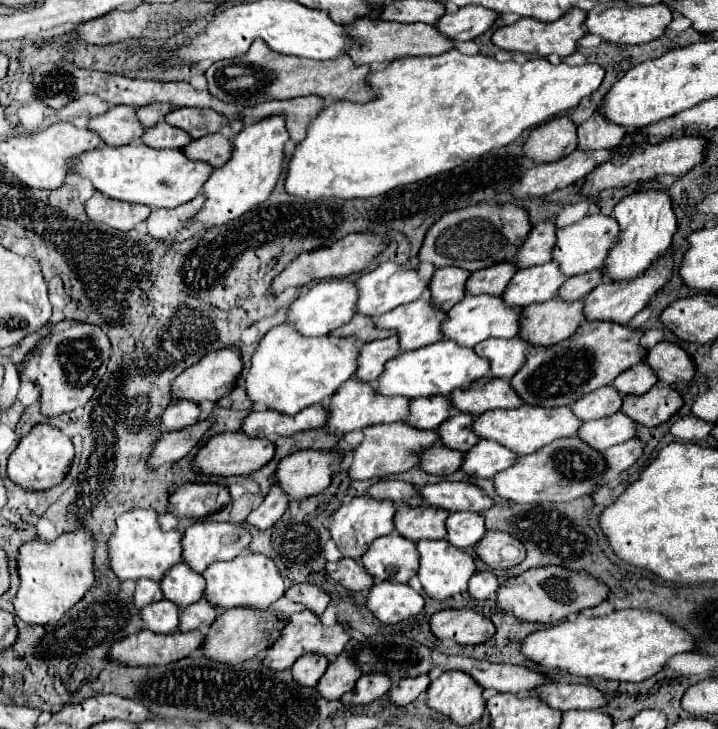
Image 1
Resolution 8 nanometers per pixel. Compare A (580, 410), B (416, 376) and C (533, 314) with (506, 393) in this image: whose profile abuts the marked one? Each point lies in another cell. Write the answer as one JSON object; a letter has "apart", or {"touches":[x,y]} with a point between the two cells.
{"A":"apart","B":{"touches":[469,384]},"C":"apart"}

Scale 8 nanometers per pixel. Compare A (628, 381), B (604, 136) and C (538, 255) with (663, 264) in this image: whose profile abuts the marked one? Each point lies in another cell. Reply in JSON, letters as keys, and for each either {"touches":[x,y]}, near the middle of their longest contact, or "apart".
{"A":"apart","B":"apart","C":"apart"}

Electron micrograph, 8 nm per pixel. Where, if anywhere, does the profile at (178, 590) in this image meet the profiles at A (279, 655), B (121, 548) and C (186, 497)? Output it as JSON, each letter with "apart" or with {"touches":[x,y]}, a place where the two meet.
{"A":"apart","B":{"touches":[168,569]},"C":"apart"}

